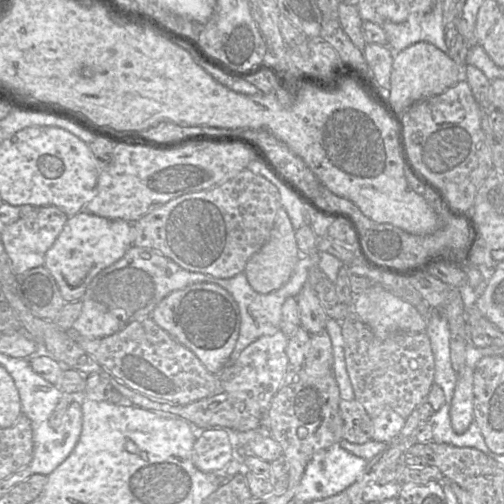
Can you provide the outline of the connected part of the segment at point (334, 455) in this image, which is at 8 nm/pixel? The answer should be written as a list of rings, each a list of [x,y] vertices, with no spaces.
[[[334,444],[308,462],[294,502],[306,503],[337,495],[356,482],[368,461]]]

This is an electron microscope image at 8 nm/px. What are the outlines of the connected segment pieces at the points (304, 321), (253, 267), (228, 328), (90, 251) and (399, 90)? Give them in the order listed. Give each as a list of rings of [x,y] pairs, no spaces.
[[[308,281],[298,294],[297,301],[300,309],[301,326],[304,329],[310,334],[316,334],[326,329],[329,317]]]
[[[280,207],[277,211],[270,237],[262,248],[247,262],[243,271],[251,287],[258,293],[269,294],[280,289],[290,279],[293,270],[301,258],[294,229],[286,210]]]
[[[195,283],[173,291],[159,302],[150,317],[176,341],[191,350],[205,368],[215,375],[230,361],[240,334],[241,314],[237,302],[226,289],[214,283]]]
[[[80,211],[68,218],[56,241],[47,251],[44,266],[53,275],[65,302],[76,302],[82,299],[93,278],[119,261],[132,246],[132,223]]]
[[[421,41],[395,53],[387,95],[394,109],[404,112],[411,105],[439,95],[458,82],[458,66],[448,54],[428,42]]]

